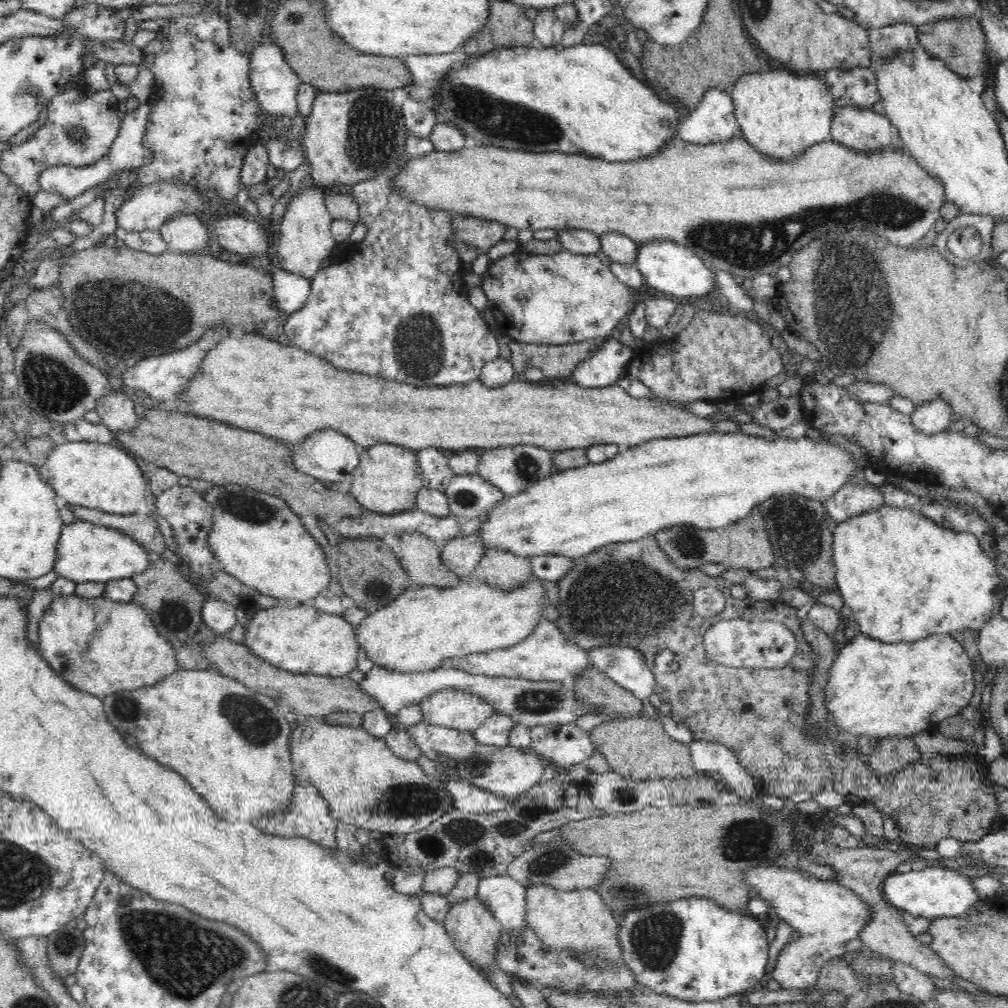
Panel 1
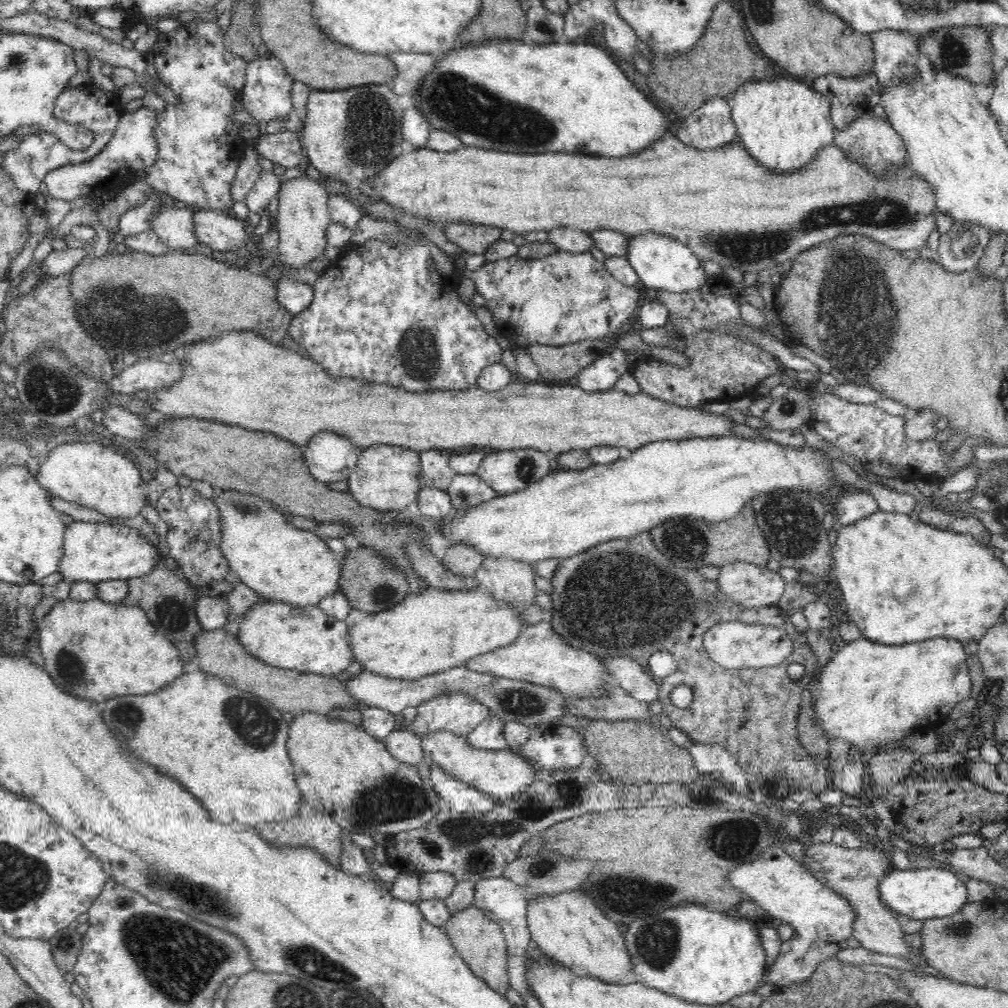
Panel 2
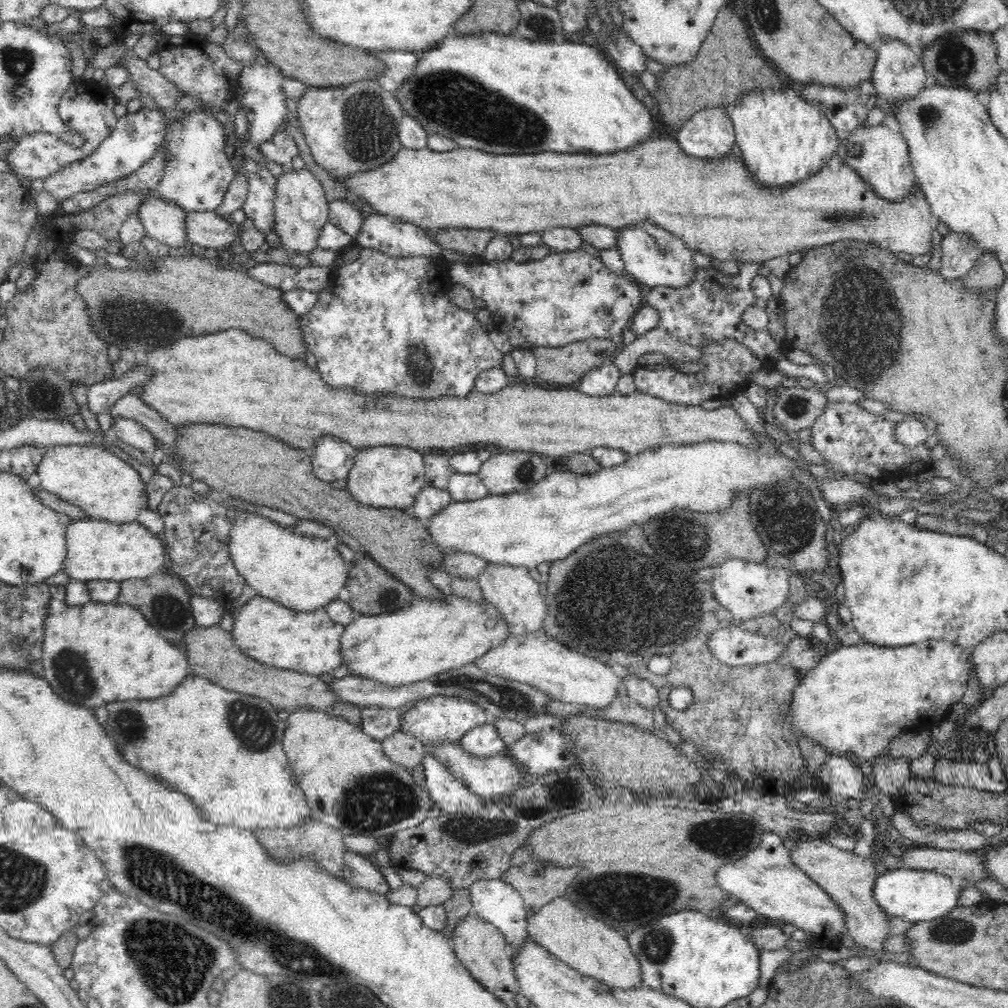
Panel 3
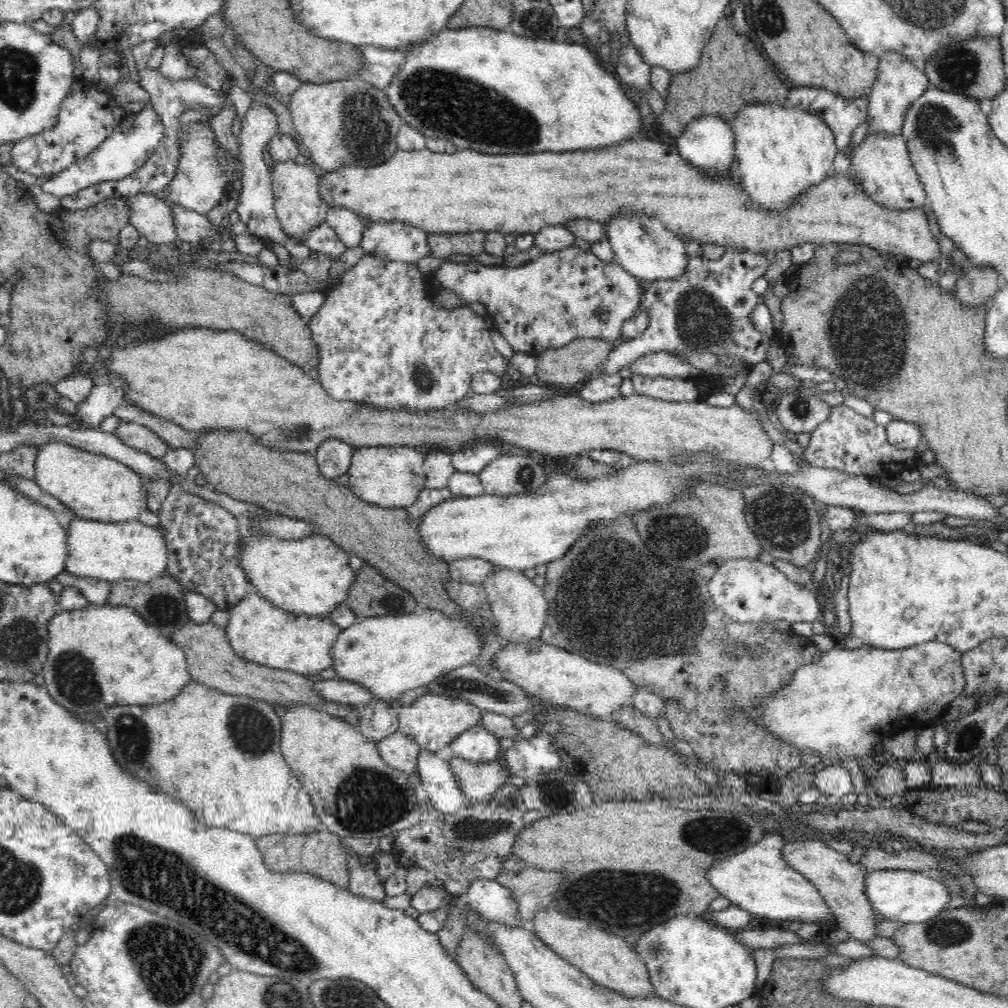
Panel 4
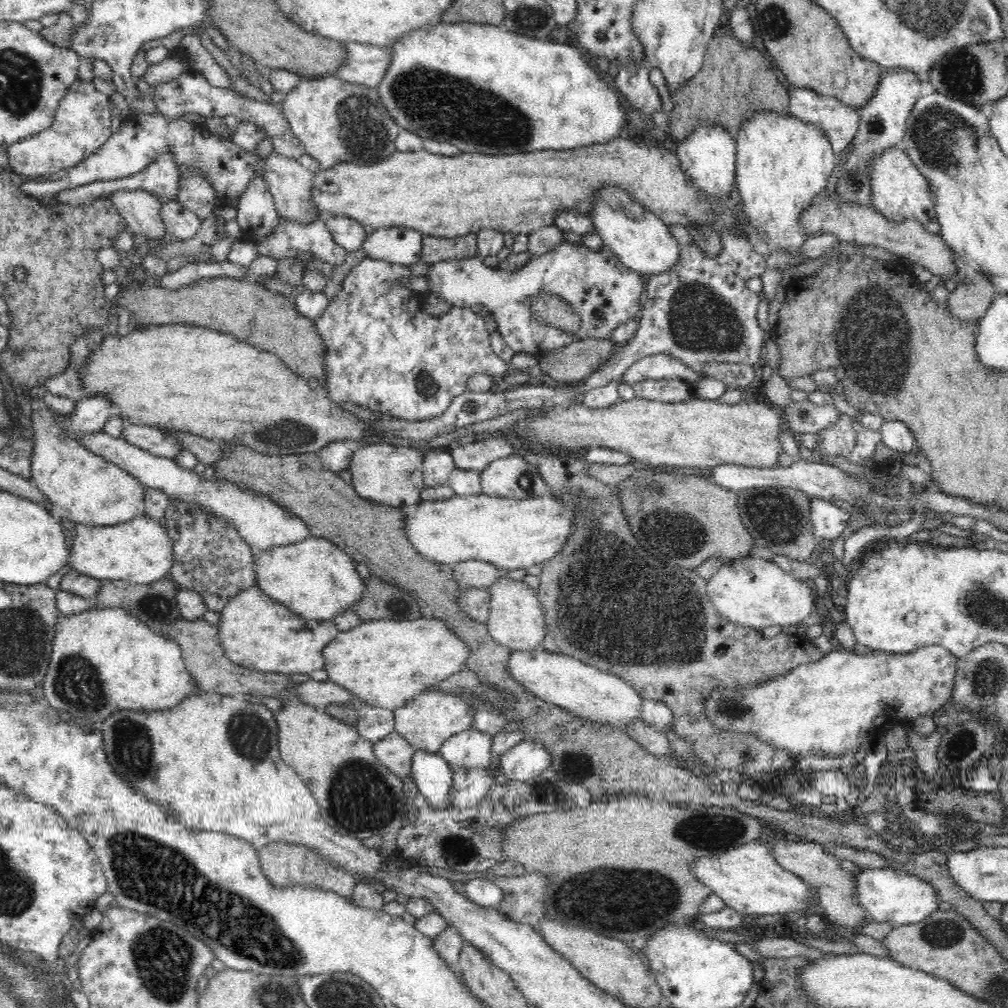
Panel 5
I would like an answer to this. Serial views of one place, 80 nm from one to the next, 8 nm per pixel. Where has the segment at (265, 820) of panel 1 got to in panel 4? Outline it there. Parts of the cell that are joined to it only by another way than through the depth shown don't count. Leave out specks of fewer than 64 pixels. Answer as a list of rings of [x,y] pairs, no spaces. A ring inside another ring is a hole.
[[[324,827],[314,830],[314,832],[304,833],[274,833],[258,835],[255,838],[258,848],[262,851],[262,858],[275,872],[311,872],[315,876],[321,876],[325,880],[330,880],[333,884],[341,888],[349,889],[350,872],[346,863],[347,850],[342,842],[342,837],[334,831]]]

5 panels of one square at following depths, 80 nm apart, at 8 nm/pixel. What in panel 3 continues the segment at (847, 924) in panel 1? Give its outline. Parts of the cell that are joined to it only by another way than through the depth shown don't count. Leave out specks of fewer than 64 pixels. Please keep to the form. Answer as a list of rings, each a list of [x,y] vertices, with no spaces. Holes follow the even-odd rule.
[[[765,831],[760,846],[754,852],[750,852],[742,861],[722,867],[717,878],[722,889],[730,892],[733,899],[748,904],[759,915],[793,924],[797,930],[806,934],[804,942],[790,940],[786,944],[790,958],[781,964],[781,968],[787,974],[800,972],[810,962],[818,960],[822,950],[838,945],[838,938],[842,934],[849,933],[846,912],[794,863],[790,850],[784,845],[783,837],[774,832]]]

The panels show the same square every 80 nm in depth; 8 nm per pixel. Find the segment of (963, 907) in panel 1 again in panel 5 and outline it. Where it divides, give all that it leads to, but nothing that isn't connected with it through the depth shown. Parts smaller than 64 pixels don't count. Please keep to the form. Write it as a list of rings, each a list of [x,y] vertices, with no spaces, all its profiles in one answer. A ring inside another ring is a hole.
[[[884,868],[879,870],[866,870],[858,876],[858,893],[861,904],[869,911],[868,919],[876,922],[892,923],[895,927],[907,924],[916,924],[926,920],[943,902],[939,891],[930,882],[917,875]]]

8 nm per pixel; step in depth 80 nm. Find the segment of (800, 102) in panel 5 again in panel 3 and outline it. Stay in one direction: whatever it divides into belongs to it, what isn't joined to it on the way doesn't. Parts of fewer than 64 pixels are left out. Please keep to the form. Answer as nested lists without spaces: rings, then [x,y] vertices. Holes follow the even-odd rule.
[[[864,79],[853,87],[811,82],[802,87],[802,93],[822,103],[822,111],[830,119],[839,139],[846,138],[866,120],[868,113],[877,106],[878,99],[872,79]]]

